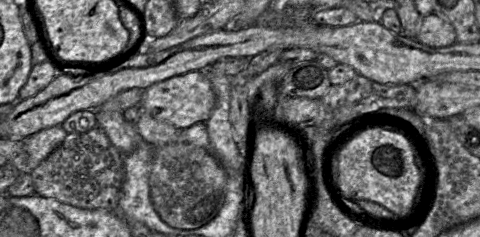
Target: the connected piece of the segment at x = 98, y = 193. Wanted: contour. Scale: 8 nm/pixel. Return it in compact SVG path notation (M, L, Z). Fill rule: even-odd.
M95 127L86 133L69 133L63 143L31 170L30 174L35 194L39 196L54 198L62 203L83 209L113 211L119 204L121 188L125 180L123 153L111 143L101 128Z

